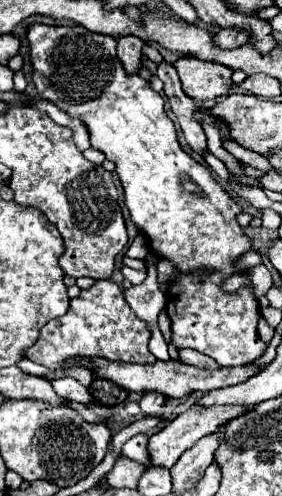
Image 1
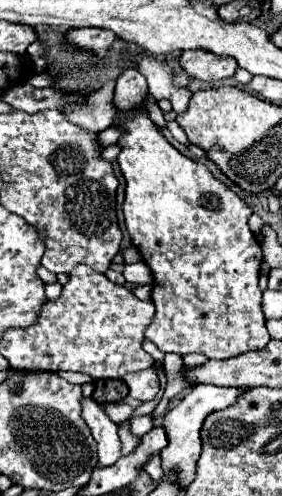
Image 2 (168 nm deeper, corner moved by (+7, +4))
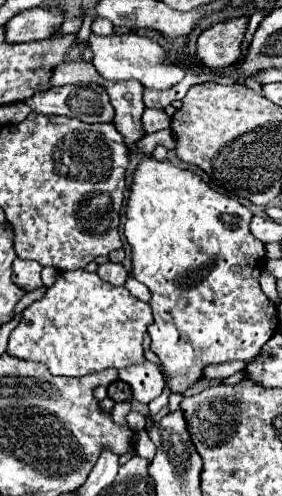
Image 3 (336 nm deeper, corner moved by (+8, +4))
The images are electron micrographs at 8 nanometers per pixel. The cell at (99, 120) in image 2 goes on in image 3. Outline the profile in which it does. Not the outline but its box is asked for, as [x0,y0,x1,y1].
[90,33,186,91]

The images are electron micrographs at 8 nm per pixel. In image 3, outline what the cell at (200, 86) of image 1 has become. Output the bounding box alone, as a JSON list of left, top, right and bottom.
[196,17,246,69]

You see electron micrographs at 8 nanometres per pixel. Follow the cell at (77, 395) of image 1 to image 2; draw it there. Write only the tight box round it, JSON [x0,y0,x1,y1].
[83,399,121,467]

